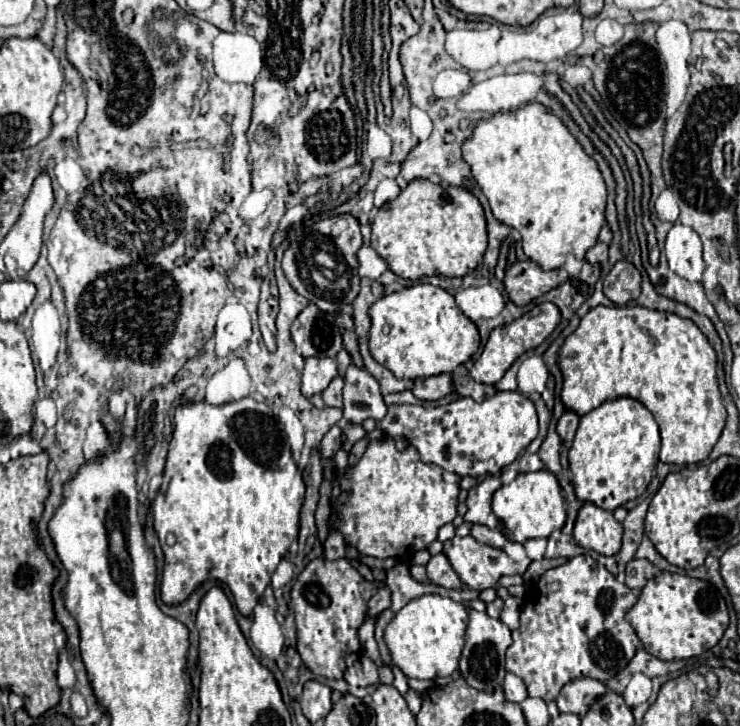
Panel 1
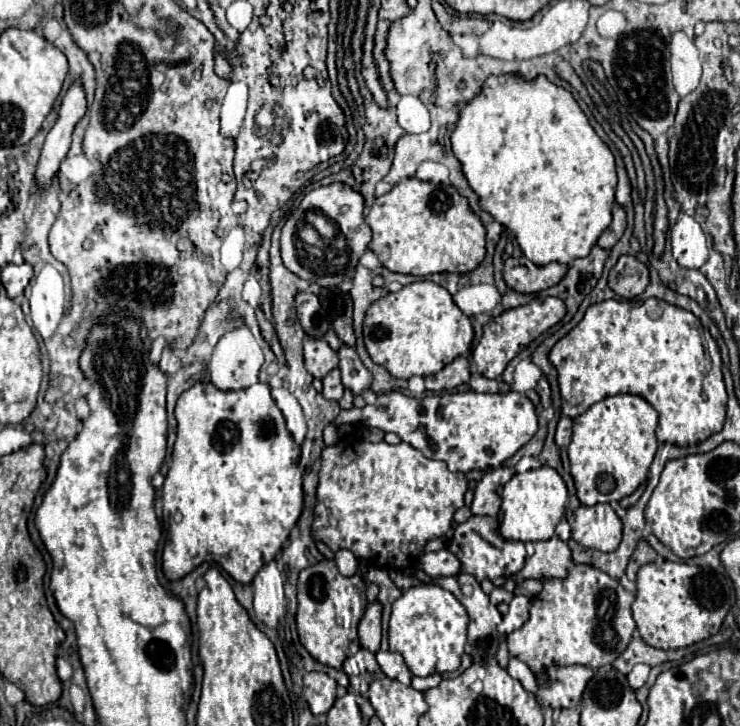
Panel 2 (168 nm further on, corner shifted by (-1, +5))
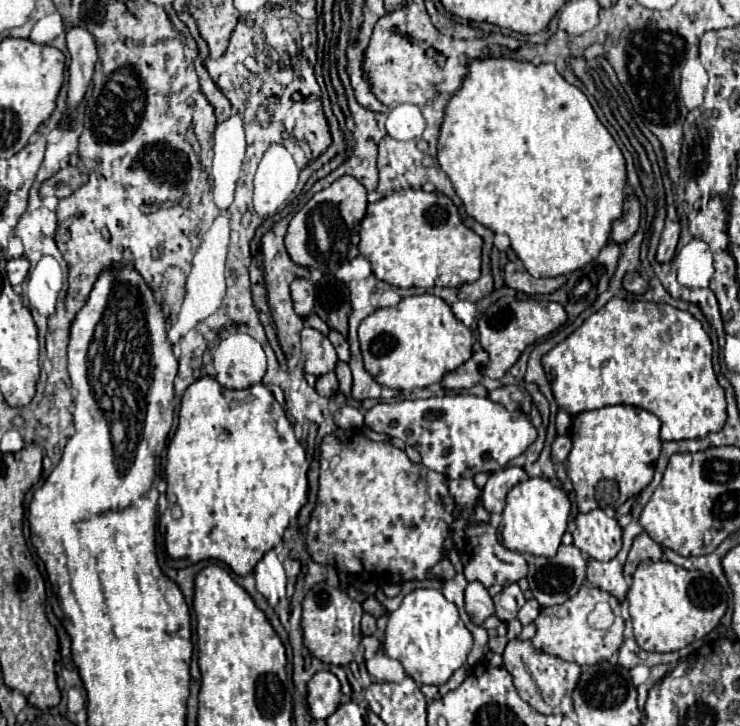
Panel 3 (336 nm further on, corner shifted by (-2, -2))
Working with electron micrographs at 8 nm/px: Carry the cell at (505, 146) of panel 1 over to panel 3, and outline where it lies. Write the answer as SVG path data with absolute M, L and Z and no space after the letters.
M484 58L484 60L474 60L470 64L470 74L462 82L462 88L456 92L456 96L448 102L446 106L446 116L440 128L440 140L438 140L438 164L440 168L448 174L456 194L462 198L466 212L476 218L480 224L488 226L496 234L506 234L510 238L512 250L516 256L524 262L526 270L536 276L536 278L548 278L548 276L558 276L558 274L568 274L574 272L600 252L602 246L608 244L608 234L610 234L610 224L620 218L622 214L622 204L624 204L624 188L626 188L626 166L624 166L624 156L620 148L616 146L614 138L606 130L606 126L596 118L588 98L572 84L568 84L554 68L554 64L542 64L534 66L530 62L518 62L518 60L508 60L508 58Z

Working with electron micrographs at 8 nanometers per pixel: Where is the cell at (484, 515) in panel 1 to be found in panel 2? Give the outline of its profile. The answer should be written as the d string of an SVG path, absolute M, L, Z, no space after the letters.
M499 467L499 469L487 471L475 487L475 499L473 499L471 511L475 515L495 517L501 507L501 489L513 475L515 475L515 471L509 467Z

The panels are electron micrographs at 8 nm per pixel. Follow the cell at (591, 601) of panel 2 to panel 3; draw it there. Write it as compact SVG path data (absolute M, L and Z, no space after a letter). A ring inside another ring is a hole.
M588 582L582 584L580 592L568 598L564 604L558 606L548 606L540 610L540 616L534 620L536 624L536 636L532 638L532 646L536 652L544 652L550 656L558 656L566 662L574 662L578 666L594 666L602 660L610 660L612 654L616 654L624 642L624 620L620 616L620 602L602 590L588 590ZM598 592L600 596L592 596ZM596 602L608 602L612 612L614 612L614 622L606 630L596 630L588 624L588 612L594 608Z

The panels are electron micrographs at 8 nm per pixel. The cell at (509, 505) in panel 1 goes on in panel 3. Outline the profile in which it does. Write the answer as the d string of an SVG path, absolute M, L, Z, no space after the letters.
M528 478L518 482L506 498L506 506L502 512L502 544L516 552L528 552L534 556L550 558L556 554L562 534L566 532L566 522L570 514L568 494L556 488L546 478Z

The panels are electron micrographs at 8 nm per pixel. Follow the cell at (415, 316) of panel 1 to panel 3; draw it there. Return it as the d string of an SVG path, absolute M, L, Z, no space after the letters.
M414 294L402 298L400 304L392 308L378 308L374 314L364 318L364 322L358 328L358 338L360 338L360 350L364 356L366 370L376 378L378 384L394 390L426 388L434 382L440 382L444 374L452 372L472 356L472 344L474 344L474 336L470 328L466 328L452 314L450 306L434 294Z

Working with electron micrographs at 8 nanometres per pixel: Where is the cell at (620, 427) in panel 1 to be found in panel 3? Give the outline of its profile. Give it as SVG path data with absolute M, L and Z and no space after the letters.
M626 404L604 406L598 410L590 410L590 412L582 412L574 416L570 434L572 434L572 452L568 456L568 476L574 484L576 502L578 502L580 512L590 512L596 508L616 510L630 496L640 494L650 484L654 476L656 460L660 456L660 446L662 446L660 420L652 412L644 408L636 408L636 406L626 406Z

